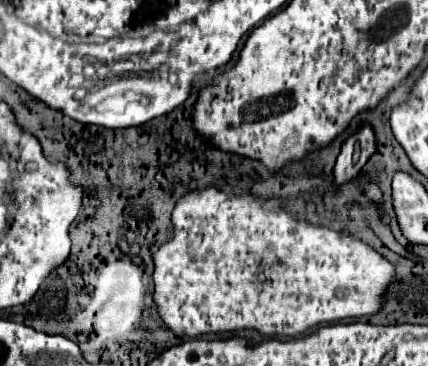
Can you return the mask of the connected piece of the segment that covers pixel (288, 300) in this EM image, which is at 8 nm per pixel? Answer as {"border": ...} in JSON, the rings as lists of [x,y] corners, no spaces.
{"border":[[[206,188],[202,192],[190,192],[186,194],[174,208],[172,212],[172,224],[174,224],[174,238],[166,242],[156,254],[154,254],[154,300],[158,304],[158,310],[166,322],[166,326],[176,334],[176,336],[198,336],[198,334],[216,334],[216,332],[232,332],[232,330],[242,330],[242,328],[256,328],[264,336],[296,336],[302,334],[306,328],[322,324],[322,322],[334,322],[342,318],[356,318],[356,316],[366,316],[374,314],[382,306],[382,296],[386,292],[386,286],[394,280],[394,266],[380,256],[374,248],[368,244],[344,236],[340,232],[322,228],[322,226],[312,226],[298,222],[296,218],[288,216],[284,210],[280,210],[278,200],[264,202],[262,204],[254,196],[232,196],[226,192],[220,192],[216,188]]]}

